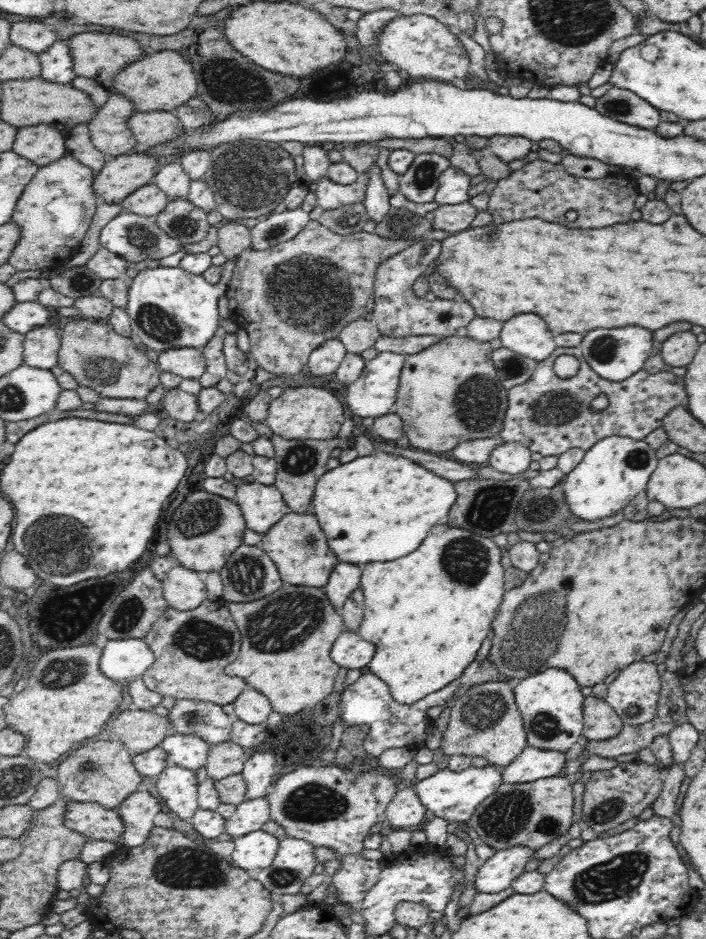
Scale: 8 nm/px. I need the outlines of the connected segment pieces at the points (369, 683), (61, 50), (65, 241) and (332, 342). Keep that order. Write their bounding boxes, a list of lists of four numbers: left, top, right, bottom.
[[338,659,511,757],[39,41,76,84],[8,153,98,271],[306,338,348,376]]

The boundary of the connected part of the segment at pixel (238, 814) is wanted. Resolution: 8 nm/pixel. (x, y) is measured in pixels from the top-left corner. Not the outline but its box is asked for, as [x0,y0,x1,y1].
[225,797,270,839]

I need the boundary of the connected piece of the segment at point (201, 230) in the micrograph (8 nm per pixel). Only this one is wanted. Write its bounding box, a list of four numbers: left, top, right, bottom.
[156,199,211,245]

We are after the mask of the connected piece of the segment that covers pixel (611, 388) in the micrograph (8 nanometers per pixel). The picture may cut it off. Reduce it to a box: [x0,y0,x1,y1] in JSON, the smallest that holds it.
[499,346,688,457]

